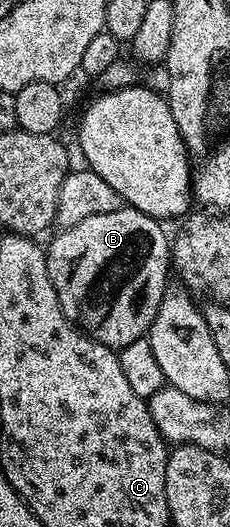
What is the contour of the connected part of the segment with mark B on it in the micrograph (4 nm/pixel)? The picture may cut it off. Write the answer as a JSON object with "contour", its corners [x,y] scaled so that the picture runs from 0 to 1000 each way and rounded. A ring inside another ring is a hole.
{"contour":[[[530,389],[483,404],[400,408],[361,419],[343,419],[343,427],[287,431],[243,440],[252,446],[217,457],[213,469],[204,461],[204,474],[196,476],[204,518],[213,520],[213,531],[230,535],[239,556],[257,564],[257,579],[274,586],[274,594],[300,603],[300,611],[313,613],[322,620],[348,624],[365,634],[383,636],[387,641],[417,643],[422,649],[448,653],[448,657],[487,658],[496,662],[548,658],[552,655],[570,655],[570,647],[626,643],[643,638],[648,620],[674,609],[683,588],[700,577],[700,567],[726,556],[717,528],[726,528],[730,522],[743,522],[743,454],[730,444],[717,448],[717,438],[700,431],[713,429],[639,404],[596,400],[583,393],[557,389]]]}

